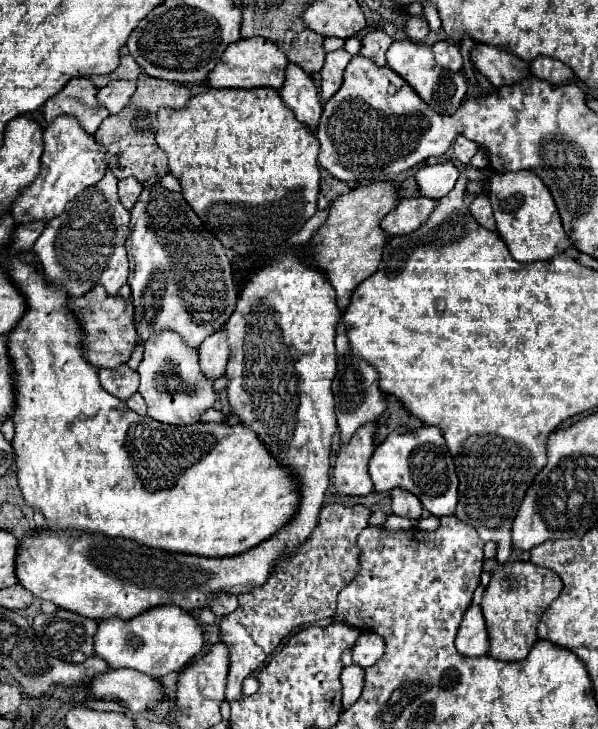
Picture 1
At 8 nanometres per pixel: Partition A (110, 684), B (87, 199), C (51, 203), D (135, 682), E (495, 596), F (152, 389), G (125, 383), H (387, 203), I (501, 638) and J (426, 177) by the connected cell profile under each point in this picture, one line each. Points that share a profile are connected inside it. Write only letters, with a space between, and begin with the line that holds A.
A D
B
C
E I
F
G
H
J

